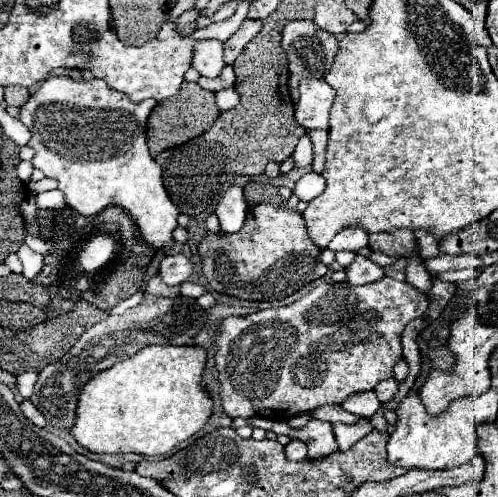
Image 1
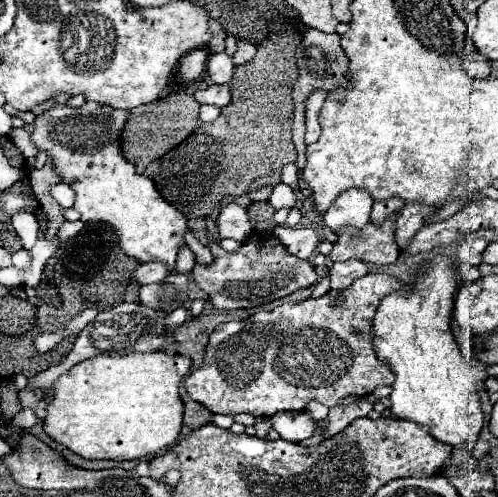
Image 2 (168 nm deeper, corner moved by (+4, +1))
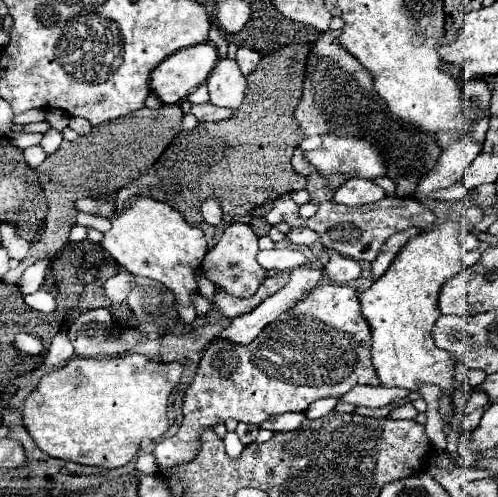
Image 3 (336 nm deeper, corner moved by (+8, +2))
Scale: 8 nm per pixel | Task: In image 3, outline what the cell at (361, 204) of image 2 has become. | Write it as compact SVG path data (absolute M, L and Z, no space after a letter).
M354 177L352 181L346 181L336 193L334 193L334 203L342 203L342 205L366 205L366 203L374 203L380 201L384 197L384 189L378 187L376 183L368 181L368 179L360 179Z

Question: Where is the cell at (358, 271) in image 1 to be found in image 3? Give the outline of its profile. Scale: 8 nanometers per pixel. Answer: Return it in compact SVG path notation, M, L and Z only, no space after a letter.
M334 253L330 257L330 261L324 267L324 271L326 271L326 277L332 283L348 283L348 281L354 281L354 279L358 279L362 275L362 269L354 259L342 257L338 253Z

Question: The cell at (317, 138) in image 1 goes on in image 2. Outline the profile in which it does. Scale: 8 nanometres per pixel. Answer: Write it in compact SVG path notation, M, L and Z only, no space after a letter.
M306 28L302 32L302 42L298 44L296 50L296 64L300 70L300 76L292 88L292 98L294 98L294 124L292 124L292 138L296 150L298 150L298 160L296 166L298 170L302 170L306 164L306 148L304 141L304 100L308 98L308 94L312 90L332 90L336 86L344 86L346 84L346 70L348 70L348 60L340 48L340 34L324 34L320 30L312 30Z

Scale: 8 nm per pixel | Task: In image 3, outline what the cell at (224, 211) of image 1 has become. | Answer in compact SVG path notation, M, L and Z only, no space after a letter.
M236 221L236 223L226 225L220 241L206 253L202 269L204 269L206 277L214 283L216 289L226 291L234 297L252 297L258 291L258 287L262 285L262 281L266 279L266 269L256 261L258 251L260 251L258 237L254 235L252 227Z

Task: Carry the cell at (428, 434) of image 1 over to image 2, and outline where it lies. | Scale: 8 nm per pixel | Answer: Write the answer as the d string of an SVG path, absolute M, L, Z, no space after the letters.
M436 256L430 262L428 270L422 272L422 276L416 280L416 284L406 284L406 288L382 300L374 318L374 336L376 336L376 354L380 356L380 360L386 360L396 374L390 394L392 402L390 414L394 418L426 426L432 438L436 438L438 442L444 442L452 448L464 448L464 444L470 438L470 428L474 426L474 422L482 422L482 402L476 390L474 368L462 356L458 344L454 342L454 334L450 330L456 280L458 280L458 270L452 268L450 258Z

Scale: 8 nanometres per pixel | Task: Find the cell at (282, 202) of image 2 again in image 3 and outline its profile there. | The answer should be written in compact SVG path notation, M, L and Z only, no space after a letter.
M284 195L284 197L278 197L274 201L272 211L264 219L270 225L276 225L284 219L290 227L300 227L300 225L308 227L308 229L318 233L324 247L334 249L334 251L338 251L346 257L364 259L364 261L374 261L380 247L384 245L384 241L390 235L394 235L398 231L404 231L408 227L430 229L436 221L436 215L412 197L384 197L384 199L380 199L372 205L358 205L358 207L348 207L348 205L344 207L344 205L336 205L332 201L326 201L326 203L318 205L316 215L310 217L310 219L300 219L296 211L298 211L298 205L292 201L292 197Z

